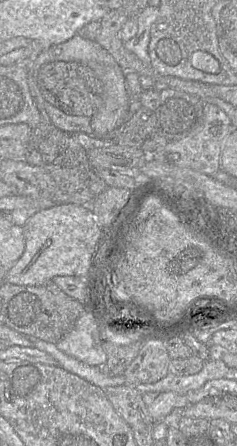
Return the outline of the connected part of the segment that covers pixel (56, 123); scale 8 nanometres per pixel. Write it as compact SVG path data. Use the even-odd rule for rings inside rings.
M75 35L61 44L52 45L32 59L27 72L30 93L35 105L40 111L43 121L63 132L68 134L85 133L87 135L94 135L100 139L109 139L108 136L113 131L118 130L118 126L123 121L128 120L129 97L125 81L126 72L117 64L113 56L95 40L88 40L79 35ZM58 61L85 64L100 80L102 84L102 105L92 117L67 114L52 106L43 98L38 86L39 70L45 64Z

